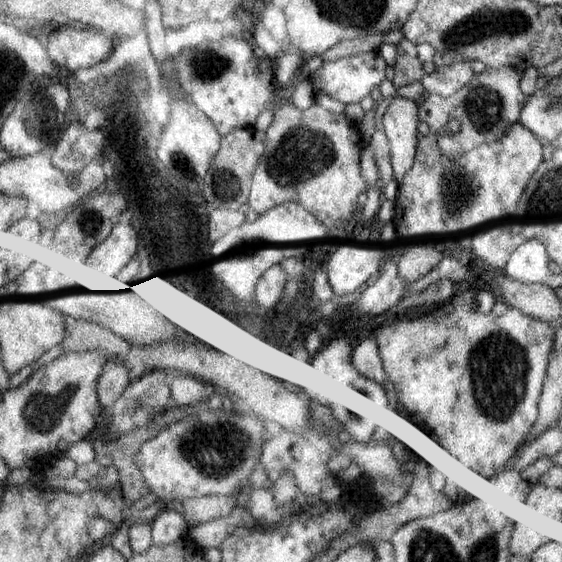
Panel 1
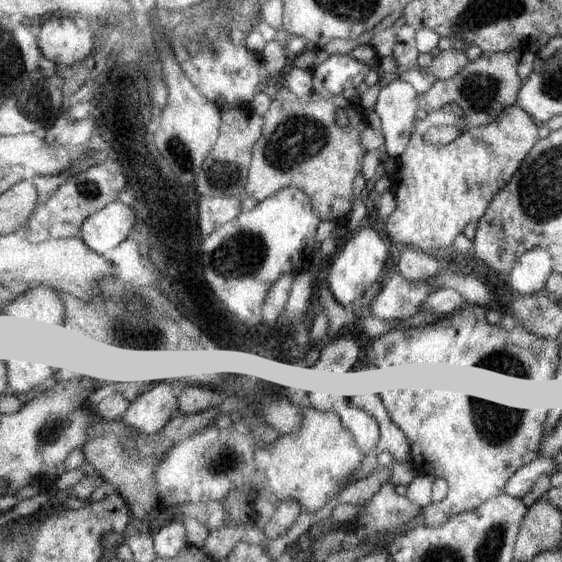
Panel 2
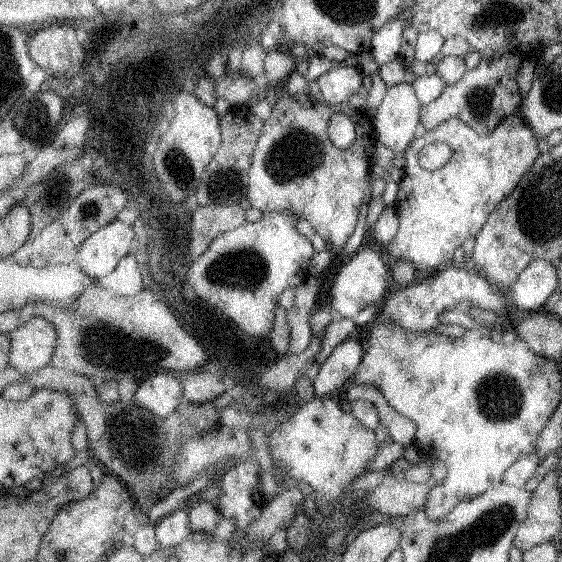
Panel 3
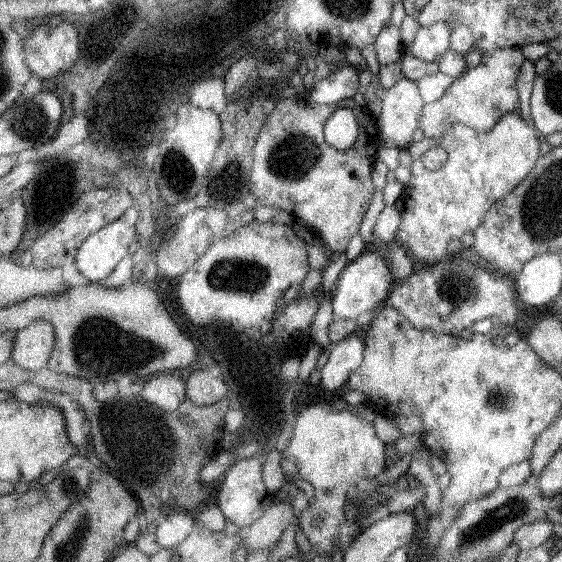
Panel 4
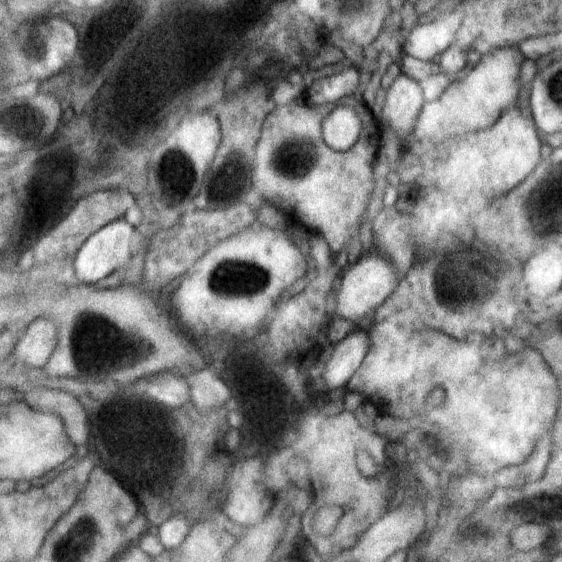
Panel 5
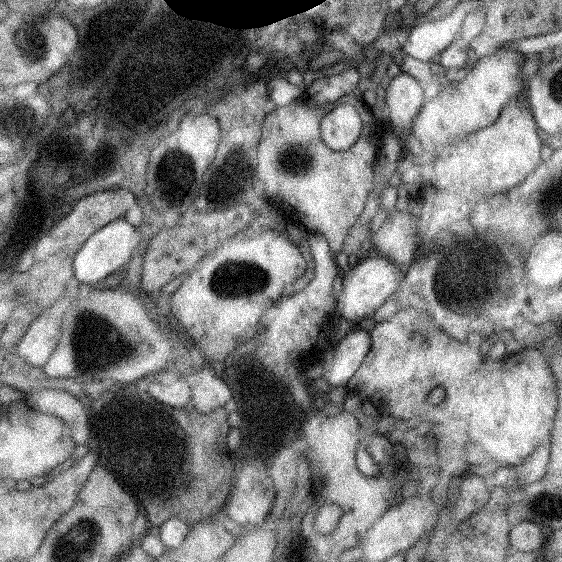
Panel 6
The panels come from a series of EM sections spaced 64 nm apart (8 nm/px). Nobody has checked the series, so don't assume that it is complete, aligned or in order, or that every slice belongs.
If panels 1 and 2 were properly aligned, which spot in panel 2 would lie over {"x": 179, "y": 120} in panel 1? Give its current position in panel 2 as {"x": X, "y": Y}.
{"x": 176, "y": 106}

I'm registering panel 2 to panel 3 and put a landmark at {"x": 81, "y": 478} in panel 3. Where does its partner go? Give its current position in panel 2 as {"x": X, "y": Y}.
{"x": 80, "y": 488}

